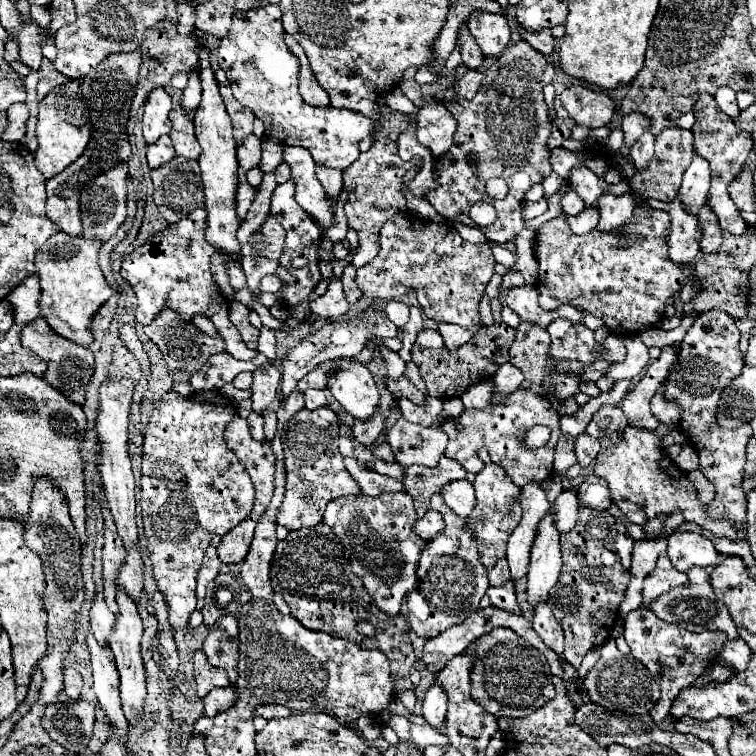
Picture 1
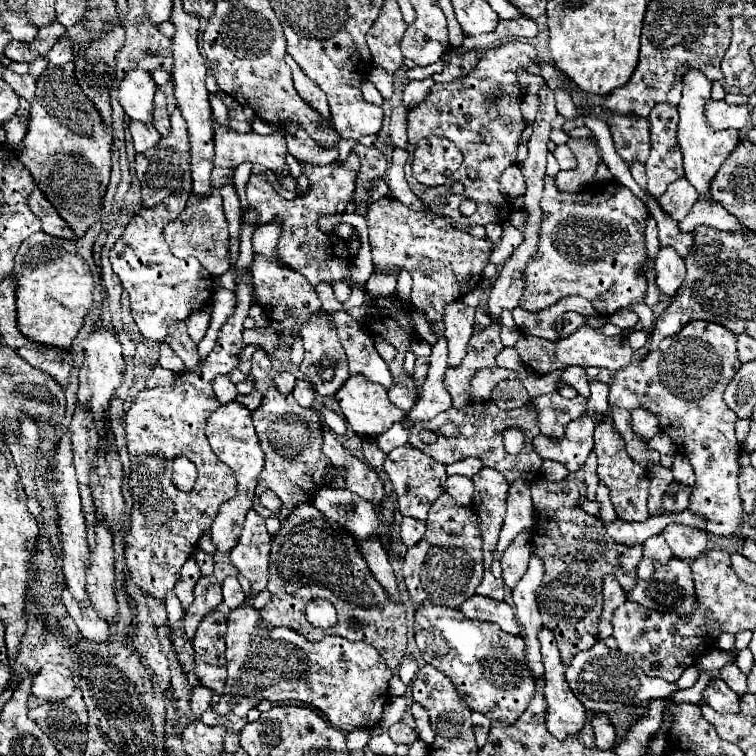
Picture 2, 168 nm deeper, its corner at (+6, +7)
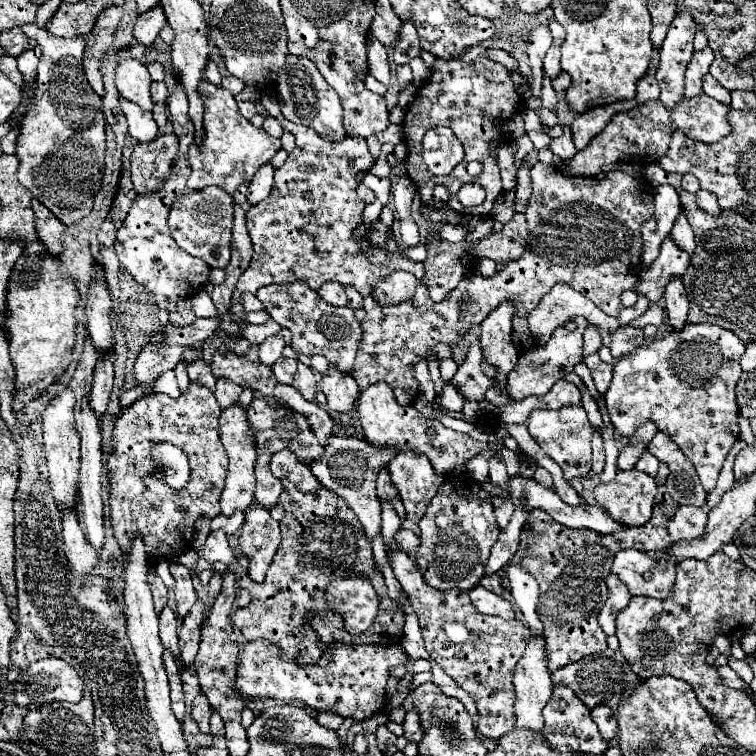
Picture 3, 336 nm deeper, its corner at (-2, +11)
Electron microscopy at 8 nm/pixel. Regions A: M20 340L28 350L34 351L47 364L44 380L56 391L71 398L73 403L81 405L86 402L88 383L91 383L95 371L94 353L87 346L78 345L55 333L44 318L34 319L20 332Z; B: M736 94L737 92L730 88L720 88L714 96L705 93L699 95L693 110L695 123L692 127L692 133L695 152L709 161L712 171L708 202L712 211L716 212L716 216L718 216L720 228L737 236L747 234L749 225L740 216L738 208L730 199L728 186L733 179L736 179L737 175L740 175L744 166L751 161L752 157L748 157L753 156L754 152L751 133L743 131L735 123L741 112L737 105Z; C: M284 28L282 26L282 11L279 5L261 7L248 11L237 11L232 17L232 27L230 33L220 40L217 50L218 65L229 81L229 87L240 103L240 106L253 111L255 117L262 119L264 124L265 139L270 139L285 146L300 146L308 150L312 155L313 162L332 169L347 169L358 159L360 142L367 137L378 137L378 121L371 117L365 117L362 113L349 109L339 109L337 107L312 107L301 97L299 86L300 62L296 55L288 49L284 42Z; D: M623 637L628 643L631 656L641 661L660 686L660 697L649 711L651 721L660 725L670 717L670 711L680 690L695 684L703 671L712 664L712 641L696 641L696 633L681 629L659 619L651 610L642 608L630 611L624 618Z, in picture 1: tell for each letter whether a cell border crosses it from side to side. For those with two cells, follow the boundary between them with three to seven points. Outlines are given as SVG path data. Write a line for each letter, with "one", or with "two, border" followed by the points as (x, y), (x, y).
A: one
B: two, border (713, 96), (715, 103), (734, 120)
C: one
D: one

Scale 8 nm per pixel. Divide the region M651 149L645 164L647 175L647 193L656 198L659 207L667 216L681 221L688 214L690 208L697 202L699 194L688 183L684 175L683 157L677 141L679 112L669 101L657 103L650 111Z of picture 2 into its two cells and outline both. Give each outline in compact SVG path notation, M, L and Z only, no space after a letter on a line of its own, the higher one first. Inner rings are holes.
M663 101L654 105L654 108L650 111L649 120L651 149L645 164L647 193L650 193L653 198L657 199L659 196L662 196L663 192L666 192L668 185L679 178L685 177L682 152L677 141L679 112L677 107L670 104L669 101Z
M686 177L679 178L668 185L666 192L657 198L659 207L667 216L676 221L681 221L688 214L690 208L697 202L699 194Z

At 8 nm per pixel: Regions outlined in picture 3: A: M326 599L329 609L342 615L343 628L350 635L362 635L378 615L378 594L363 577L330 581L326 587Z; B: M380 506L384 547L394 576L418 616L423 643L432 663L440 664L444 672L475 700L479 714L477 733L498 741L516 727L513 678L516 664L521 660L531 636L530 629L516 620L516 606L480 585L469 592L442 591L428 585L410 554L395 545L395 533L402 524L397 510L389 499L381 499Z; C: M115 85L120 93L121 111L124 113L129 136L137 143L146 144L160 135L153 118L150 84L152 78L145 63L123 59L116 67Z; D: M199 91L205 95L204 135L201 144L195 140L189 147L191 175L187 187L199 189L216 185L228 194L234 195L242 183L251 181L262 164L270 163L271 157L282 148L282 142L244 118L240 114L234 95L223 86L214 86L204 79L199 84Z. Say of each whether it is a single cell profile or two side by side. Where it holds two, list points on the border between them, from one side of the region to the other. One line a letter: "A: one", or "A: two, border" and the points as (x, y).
A: one
B: two, border (468, 592), (469, 600), (482, 613), (498, 615), (505, 619), (515, 619)
C: two, border (121, 97), (136, 104), (151, 112)
D: one

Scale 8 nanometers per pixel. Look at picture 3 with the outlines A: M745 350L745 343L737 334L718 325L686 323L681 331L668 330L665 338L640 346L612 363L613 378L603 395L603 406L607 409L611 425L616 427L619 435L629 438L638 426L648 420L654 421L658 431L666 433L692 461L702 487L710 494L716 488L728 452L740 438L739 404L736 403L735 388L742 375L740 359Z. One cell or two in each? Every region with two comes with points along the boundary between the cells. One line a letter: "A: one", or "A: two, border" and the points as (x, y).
A: one

